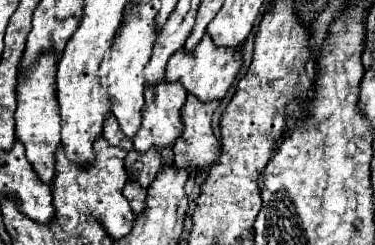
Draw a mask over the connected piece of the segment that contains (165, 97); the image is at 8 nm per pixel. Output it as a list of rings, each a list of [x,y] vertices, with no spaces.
[[[159,81],[155,85],[145,87],[145,105],[143,105],[143,121],[141,127],[137,131],[137,135],[133,137],[133,145],[139,153],[145,153],[149,147],[173,147],[175,139],[179,137],[181,131],[181,107],[185,103],[187,91],[183,89],[183,85],[179,85],[179,81]]]

